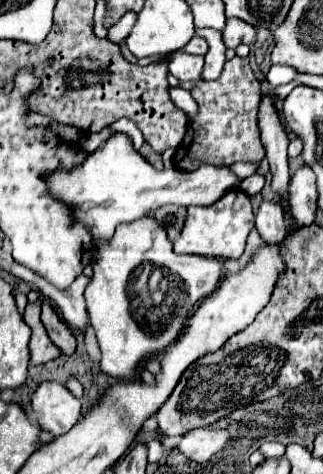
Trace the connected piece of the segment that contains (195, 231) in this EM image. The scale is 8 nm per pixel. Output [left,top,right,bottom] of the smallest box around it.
[174,190,254,260]

